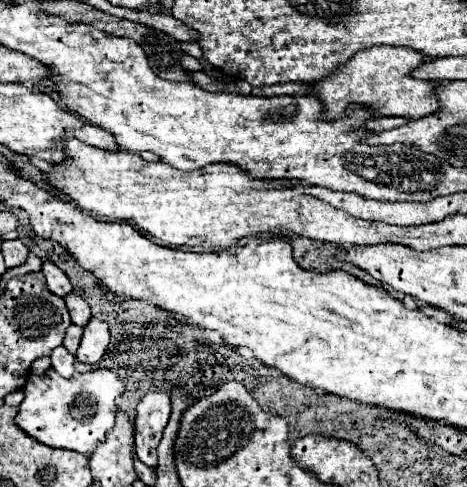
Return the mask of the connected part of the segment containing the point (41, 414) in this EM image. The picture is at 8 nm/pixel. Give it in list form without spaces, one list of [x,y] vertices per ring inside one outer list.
[[[94,367],[88,373],[74,373],[70,379],[64,379],[54,369],[48,369],[44,375],[30,375],[28,383],[24,385],[24,401],[20,403],[20,411],[16,415],[16,425],[26,431],[30,437],[58,449],[70,449],[88,455],[98,441],[104,441],[108,429],[114,427],[114,415],[118,411],[116,397],[124,393],[124,383],[112,371],[104,367]]]

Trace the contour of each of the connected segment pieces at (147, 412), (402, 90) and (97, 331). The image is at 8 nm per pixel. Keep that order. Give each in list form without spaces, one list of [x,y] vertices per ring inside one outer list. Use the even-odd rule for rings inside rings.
[[[162,391],[146,393],[136,407],[136,457],[148,467],[156,467],[156,447],[170,419],[170,397]]]
[[[392,45],[370,47],[358,51],[344,67],[340,67],[328,79],[312,83],[312,93],[316,93],[324,101],[326,119],[340,117],[350,103],[364,103],[372,107],[376,113],[386,117],[398,115],[398,117],[420,119],[440,109],[440,103],[436,99],[436,85],[440,83],[412,77],[412,71],[416,71],[420,65],[424,65],[424,55],[416,49],[392,47]]]
[[[90,319],[88,325],[84,327],[84,335],[82,335],[80,347],[76,351],[76,359],[82,363],[90,363],[90,365],[100,363],[102,355],[106,353],[108,341],[110,341],[108,325],[104,321]]]

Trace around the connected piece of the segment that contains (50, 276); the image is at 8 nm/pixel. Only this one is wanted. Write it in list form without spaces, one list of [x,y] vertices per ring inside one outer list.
[[[44,261],[42,265],[42,273],[46,275],[46,285],[52,293],[56,293],[58,297],[66,297],[68,293],[72,293],[72,283],[66,277],[66,273],[62,269],[58,269],[52,261]]]

